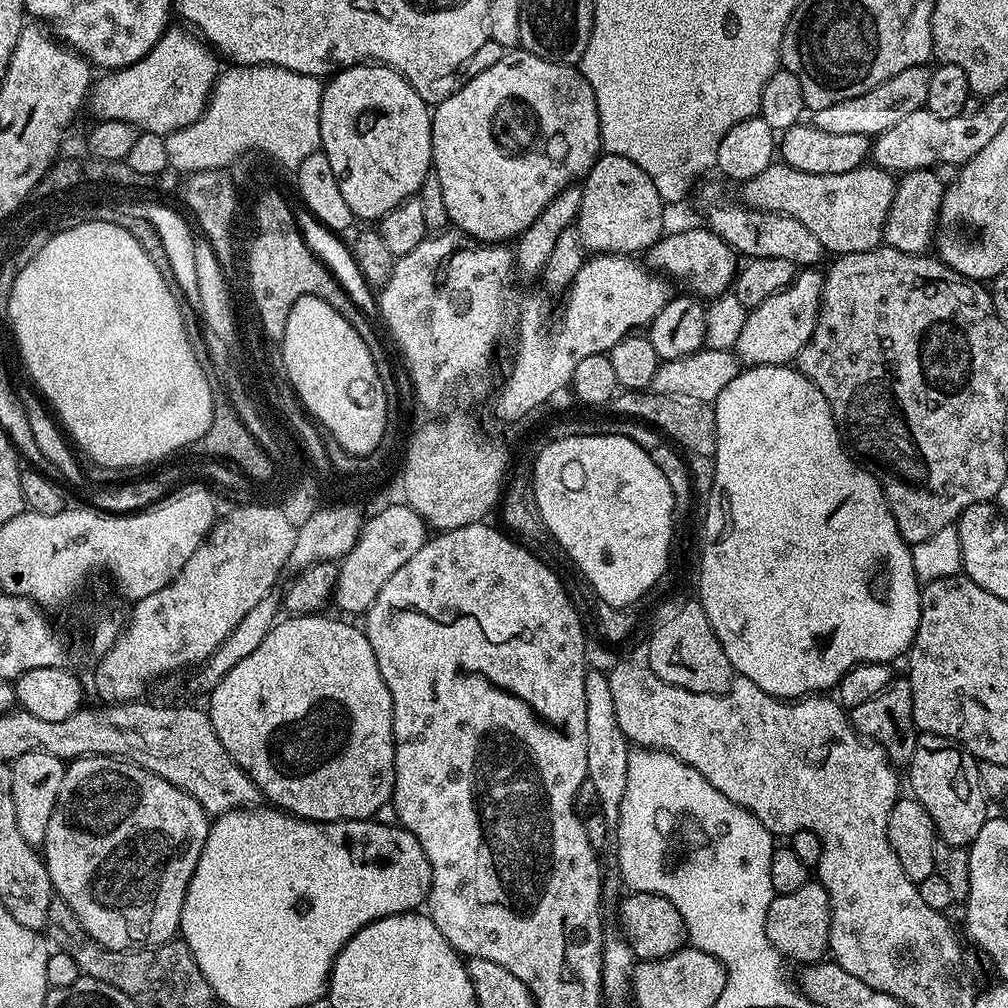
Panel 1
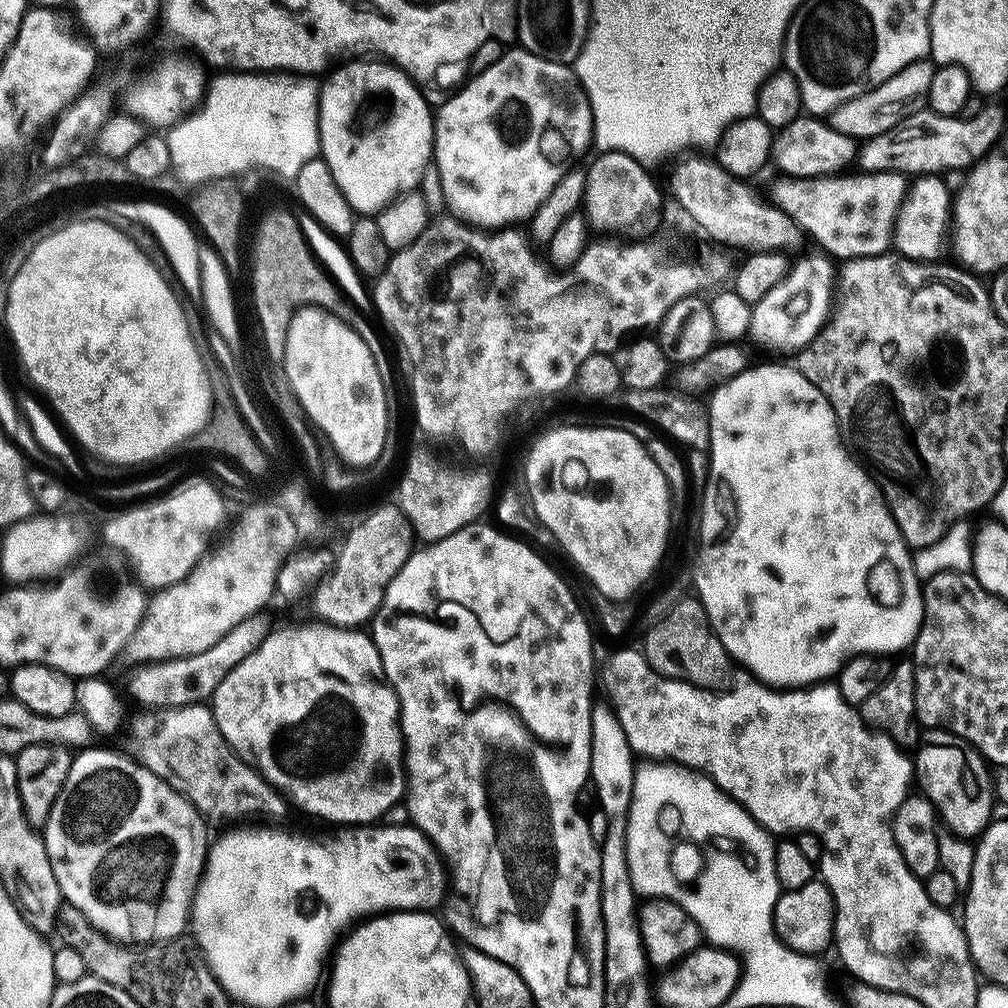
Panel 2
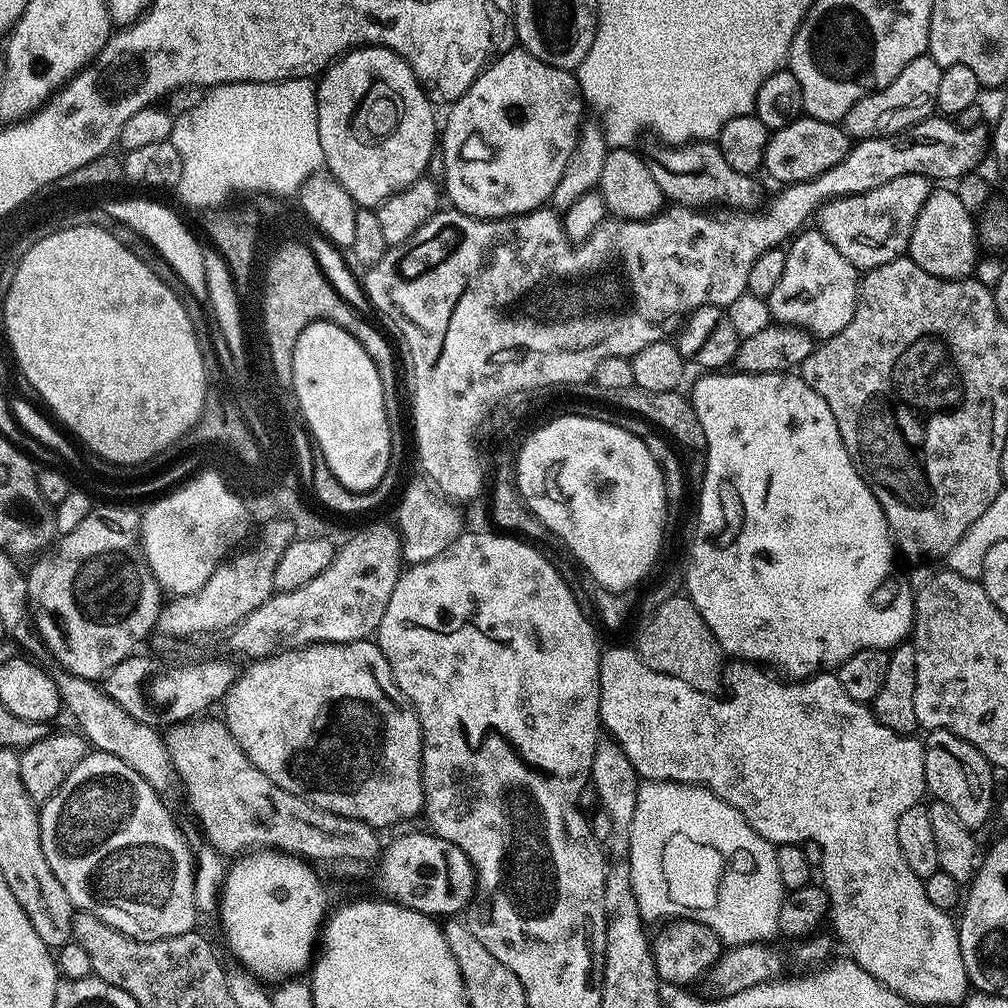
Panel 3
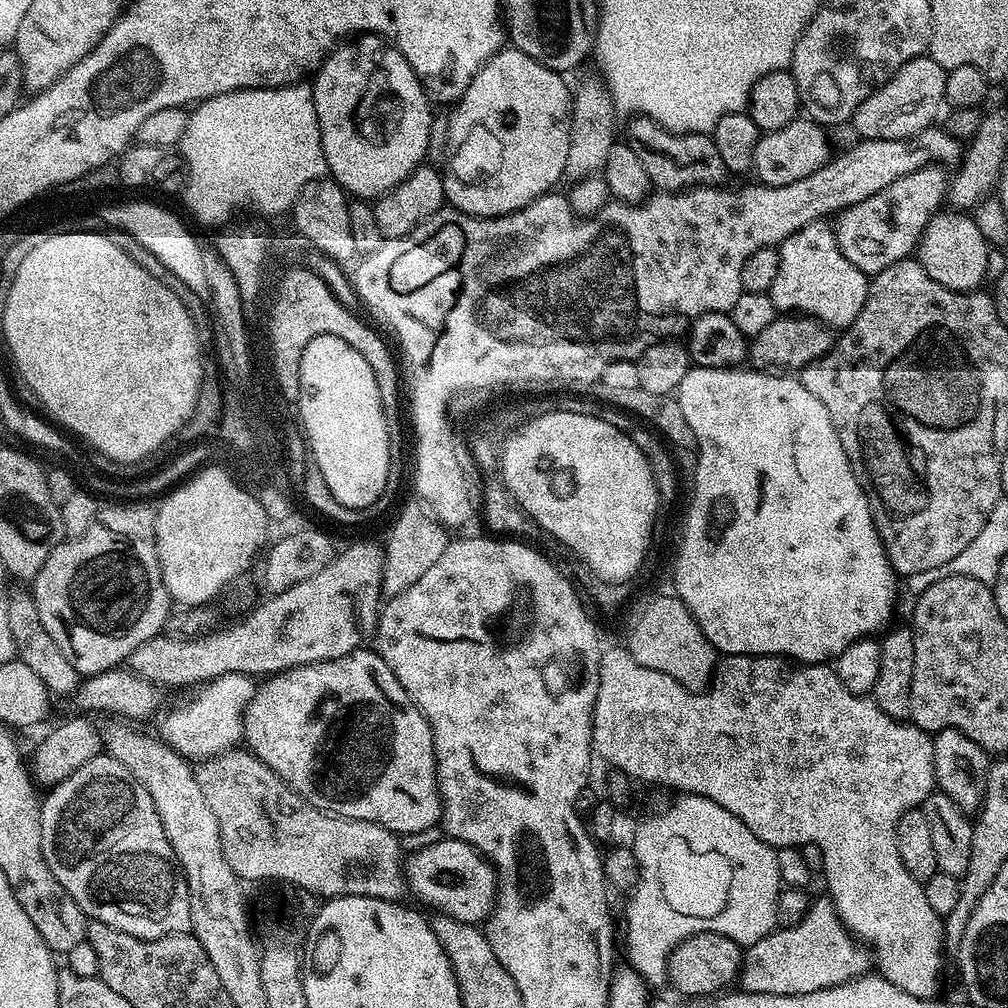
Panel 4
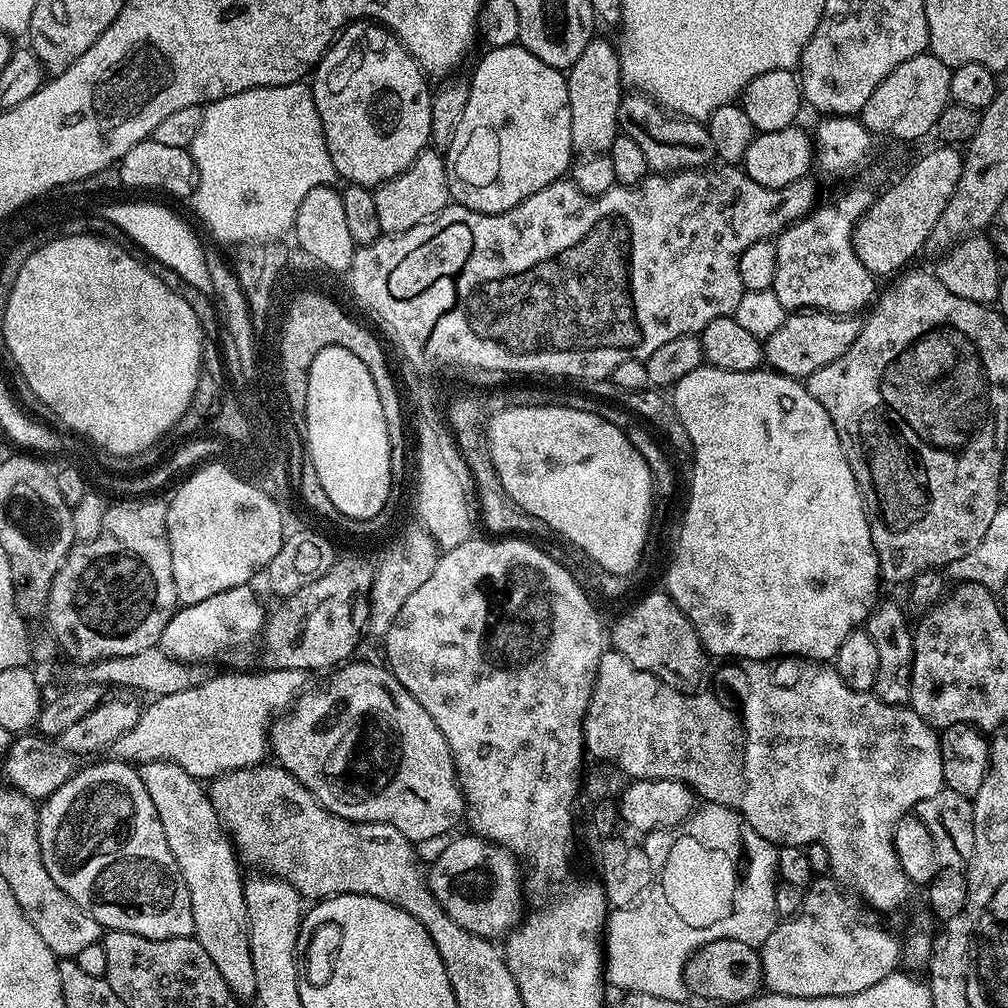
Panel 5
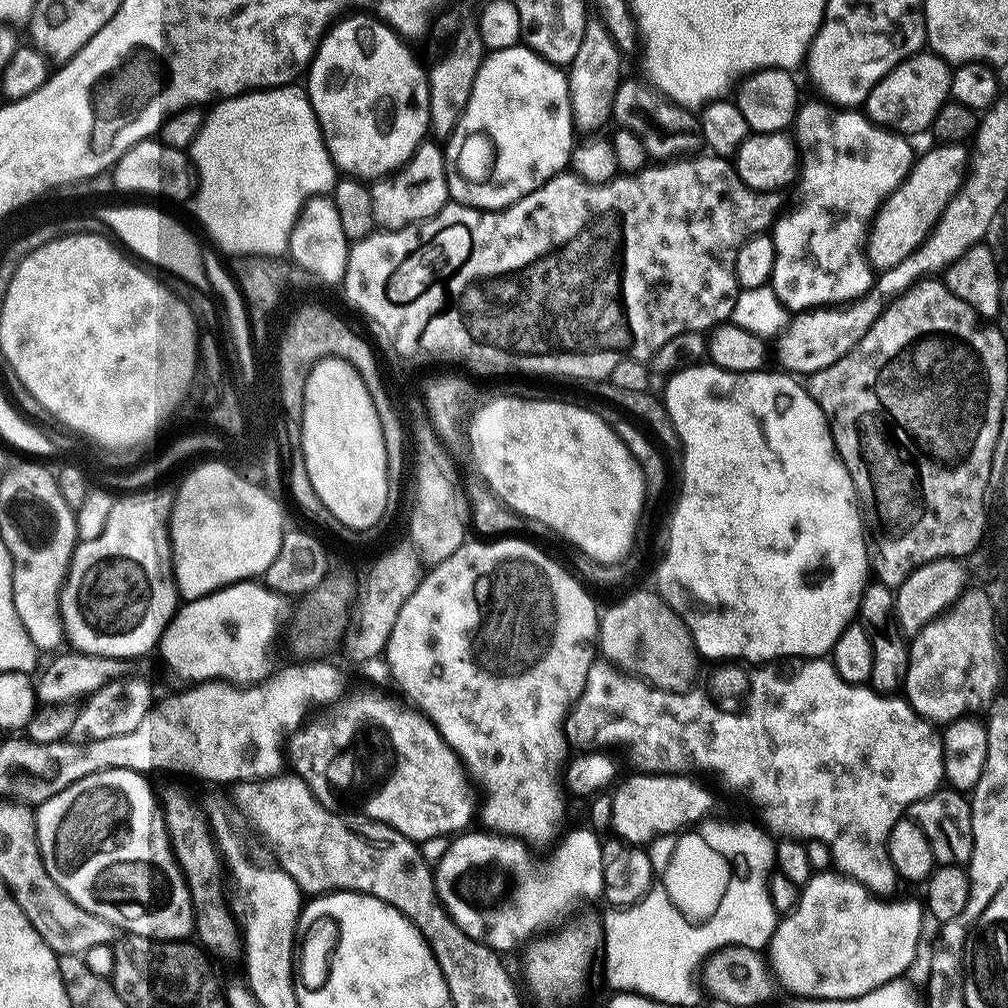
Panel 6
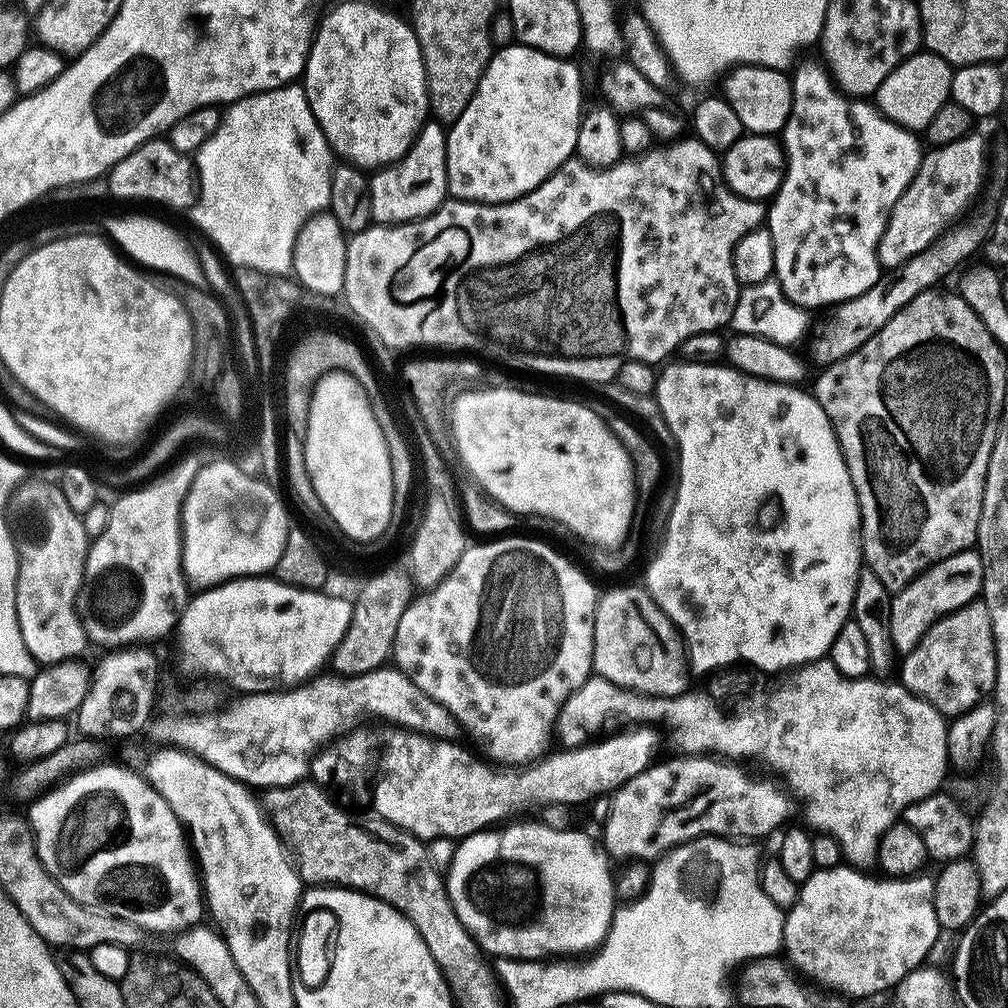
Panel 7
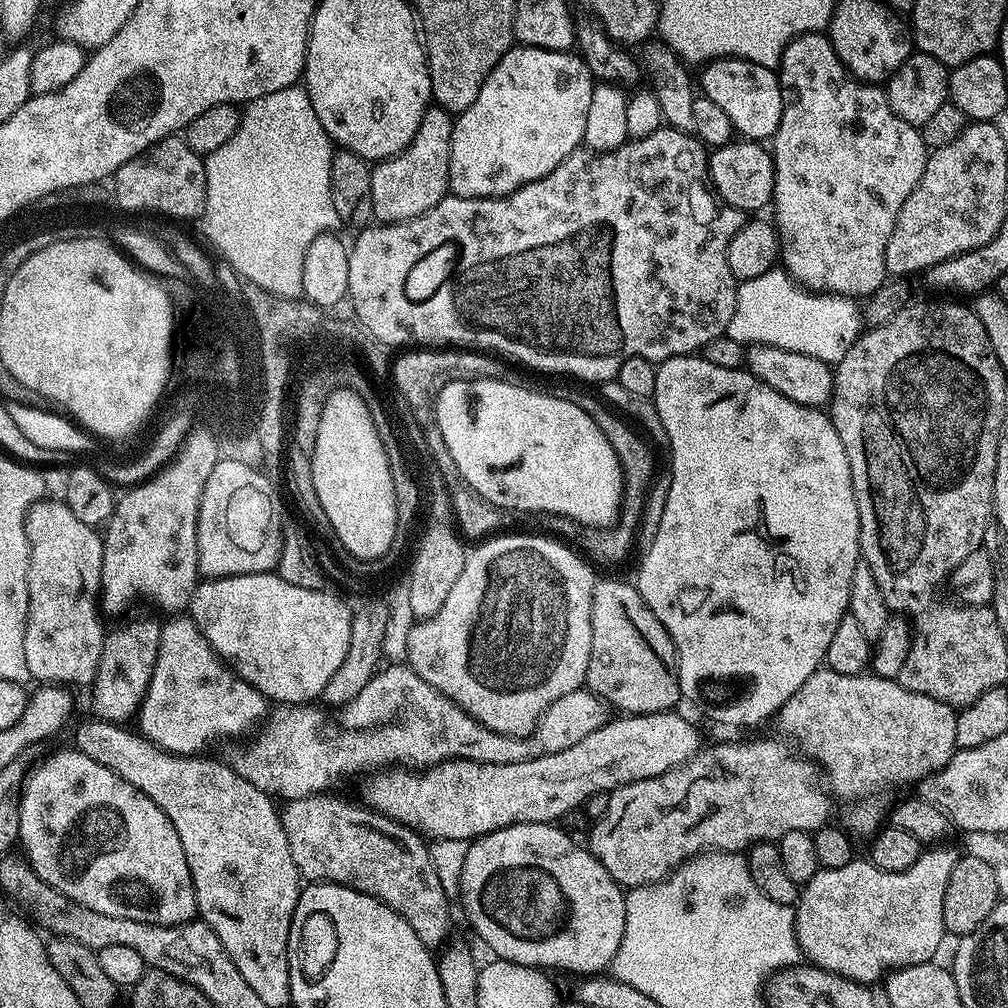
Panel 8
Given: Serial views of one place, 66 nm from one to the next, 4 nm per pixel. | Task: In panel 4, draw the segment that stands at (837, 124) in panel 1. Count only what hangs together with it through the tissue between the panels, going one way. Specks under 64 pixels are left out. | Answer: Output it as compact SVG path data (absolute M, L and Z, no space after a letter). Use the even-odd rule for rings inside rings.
M930 55L916 56L902 66L880 88L874 89L850 117L857 137L865 140L897 140L910 138L937 123L936 115L946 101L946 69L938 66Z

